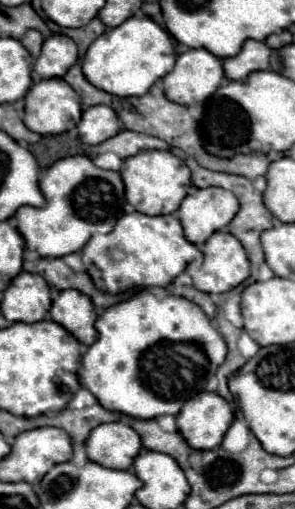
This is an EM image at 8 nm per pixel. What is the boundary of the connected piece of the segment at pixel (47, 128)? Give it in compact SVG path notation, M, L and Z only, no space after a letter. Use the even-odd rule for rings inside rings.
M46 79L40 83L34 83L24 97L26 101L26 115L24 125L40 135L60 135L64 131L74 129L80 123L80 97L78 93L64 81L64 79Z

